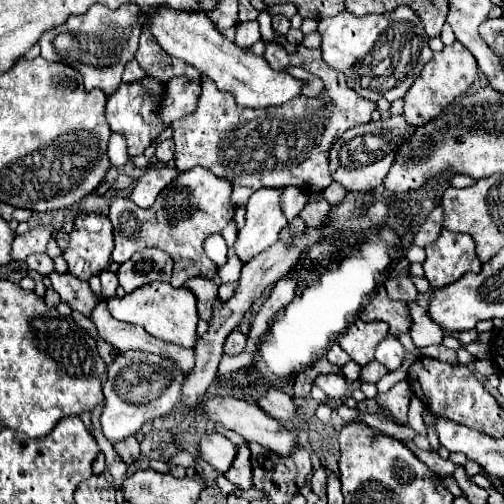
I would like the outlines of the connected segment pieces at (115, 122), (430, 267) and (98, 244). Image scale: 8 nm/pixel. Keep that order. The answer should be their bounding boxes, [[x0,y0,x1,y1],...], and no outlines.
[[106,77,164,155],[424,229,482,287],[64,213,114,281]]

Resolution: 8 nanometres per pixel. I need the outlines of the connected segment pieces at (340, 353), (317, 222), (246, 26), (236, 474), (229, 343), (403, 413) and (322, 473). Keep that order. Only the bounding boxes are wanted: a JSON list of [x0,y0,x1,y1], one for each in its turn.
[[326,343,350,367],[300,197,330,229],[236,21,262,49],[226,445,252,489],[224,331,246,355],[376,381,412,425],[312,467,326,499]]

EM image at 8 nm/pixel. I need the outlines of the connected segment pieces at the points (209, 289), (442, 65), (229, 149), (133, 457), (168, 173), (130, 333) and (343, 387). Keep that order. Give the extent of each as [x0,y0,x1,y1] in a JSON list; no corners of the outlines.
[[184,277,218,321],[404,41,478,125],[172,41,376,205],[114,435,140,465],[130,165,180,207],[90,299,194,373],[314,373,348,401]]

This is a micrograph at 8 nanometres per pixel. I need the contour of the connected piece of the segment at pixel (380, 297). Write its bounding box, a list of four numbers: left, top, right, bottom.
[358,285,410,335]

